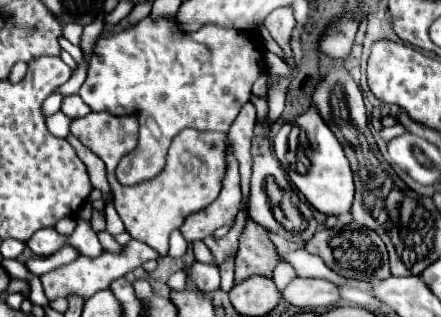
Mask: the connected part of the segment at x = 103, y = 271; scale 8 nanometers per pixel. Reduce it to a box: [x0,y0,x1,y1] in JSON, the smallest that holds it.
[40,240,159,301]

